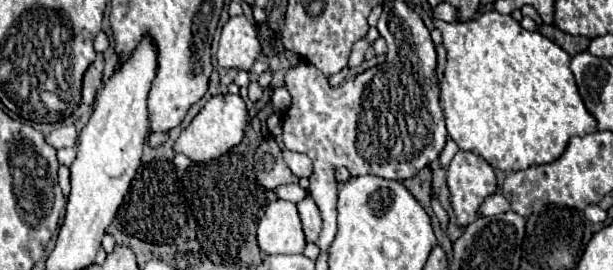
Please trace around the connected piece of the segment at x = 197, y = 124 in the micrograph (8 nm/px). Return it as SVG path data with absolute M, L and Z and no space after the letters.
M233 94L211 96L203 106L203 110L179 134L179 138L173 144L173 150L185 154L193 162L207 162L237 146L245 136L245 126L247 126L247 106L241 96L233 96Z

